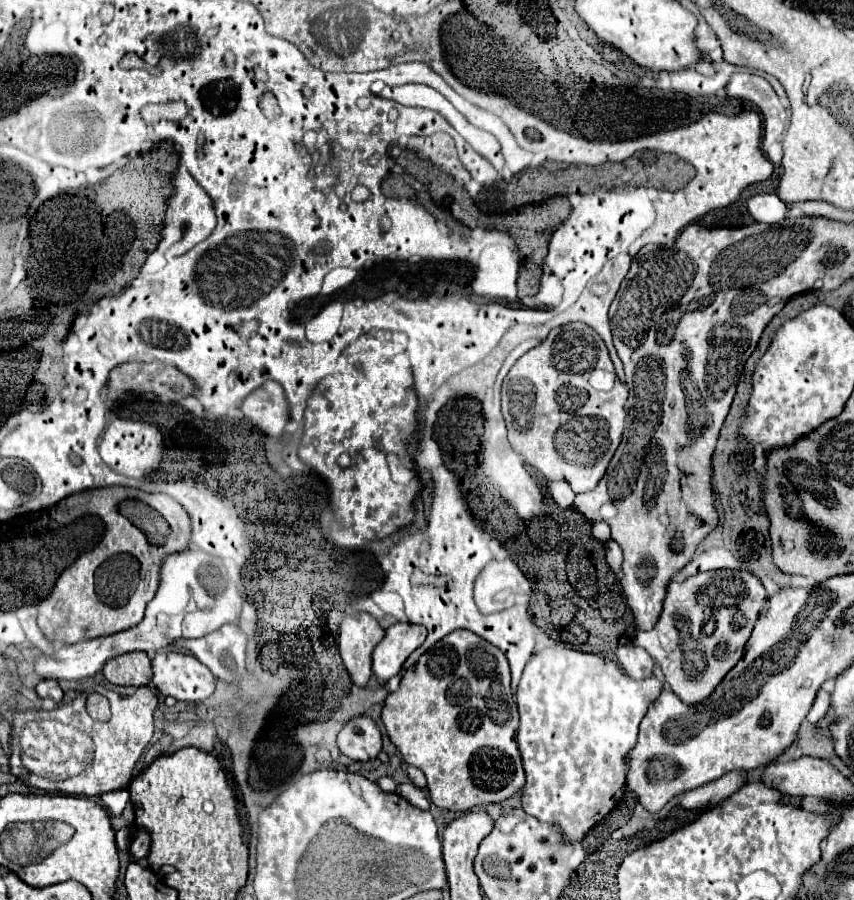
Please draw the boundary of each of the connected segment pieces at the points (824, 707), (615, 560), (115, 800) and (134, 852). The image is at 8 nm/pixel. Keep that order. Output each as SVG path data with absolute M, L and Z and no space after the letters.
M819 690L819 692L817 692L817 698L815 698L815 702L813 702L813 708L811 708L811 712L807 714L807 720L809 720L811 724L817 724L817 722L829 712L829 706L831 706L831 694L829 694L827 690Z
M607 540L605 542L605 560L609 564L609 568L613 568L615 572L621 570L621 562L623 562L623 550L619 548L619 544L615 540Z
M119 790L119 792L107 792L101 796L105 808L109 810L111 816L121 816L127 802L129 802L129 792L127 790Z
M134 827L129 850L130 861L139 861L147 857L149 852L149 832L144 828Z

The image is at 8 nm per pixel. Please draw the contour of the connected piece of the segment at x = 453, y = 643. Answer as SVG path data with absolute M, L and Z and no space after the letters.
M455 630L431 646L417 660L417 664L405 672L399 690L387 696L381 712L387 734L401 750L403 760L425 772L431 802L435 806L453 812L467 812L473 810L473 806L503 802L523 790L525 770L519 746L515 742L519 712L509 688L509 680L511 672L507 658L497 646L473 632Z

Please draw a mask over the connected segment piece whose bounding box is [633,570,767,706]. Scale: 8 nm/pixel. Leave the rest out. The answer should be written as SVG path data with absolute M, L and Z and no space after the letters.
M709 570L685 582L669 582L663 612L651 632L637 632L635 646L645 648L663 670L671 690L689 706L705 702L743 656L767 592L747 570Z

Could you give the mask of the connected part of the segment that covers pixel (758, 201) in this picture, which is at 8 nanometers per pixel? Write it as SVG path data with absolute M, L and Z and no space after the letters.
M757 194L747 202L749 214L763 224L779 224L787 220L787 204L777 194Z

